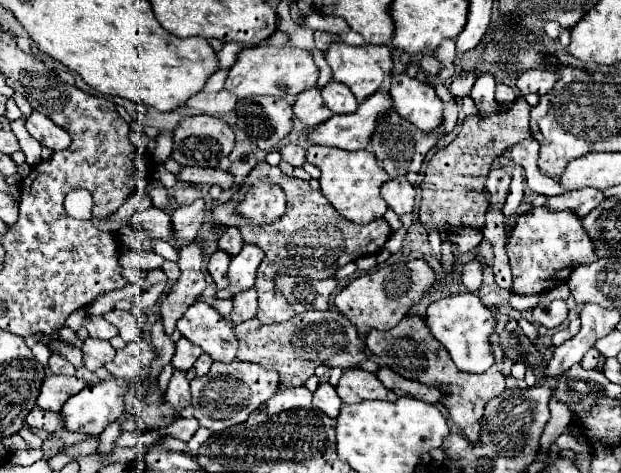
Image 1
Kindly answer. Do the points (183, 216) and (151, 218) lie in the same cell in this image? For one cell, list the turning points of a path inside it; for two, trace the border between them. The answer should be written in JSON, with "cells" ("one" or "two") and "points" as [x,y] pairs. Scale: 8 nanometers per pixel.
{"cells":"two","points":[[170,211],[172,231],[175,231],[175,238],[178,240],[178,244],[181,248]]}

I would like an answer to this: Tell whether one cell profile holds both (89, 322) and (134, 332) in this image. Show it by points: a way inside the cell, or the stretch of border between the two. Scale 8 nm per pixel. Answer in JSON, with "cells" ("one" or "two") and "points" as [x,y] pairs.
{"cells":"two","points":[[103,317],[106,321],[109,321],[110,323],[112,323],[112,325],[116,326],[116,329],[119,331],[118,335]]}

